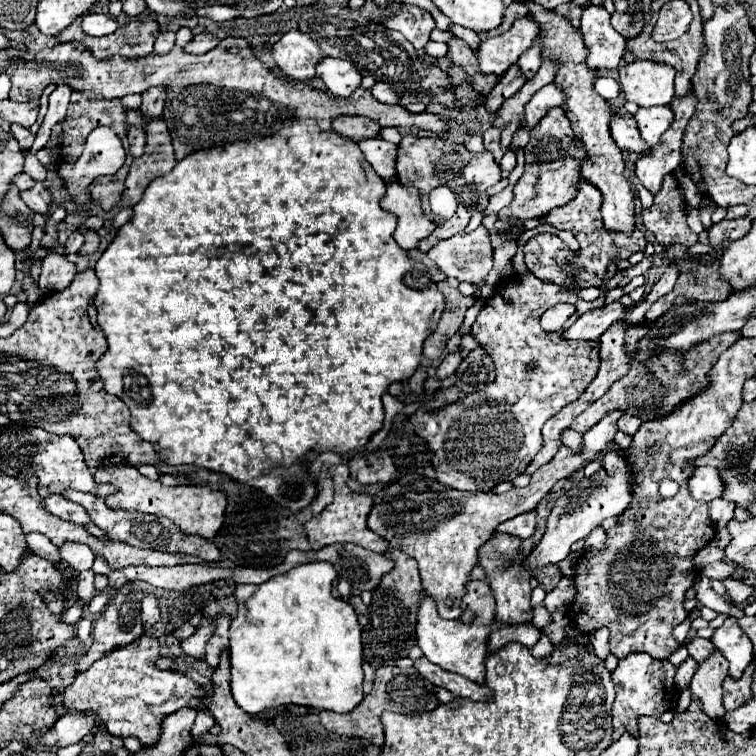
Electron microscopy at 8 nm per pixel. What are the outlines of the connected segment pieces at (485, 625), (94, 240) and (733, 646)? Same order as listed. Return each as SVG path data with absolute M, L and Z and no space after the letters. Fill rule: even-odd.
M471 580L467 584L467 594L461 606L463 610L471 610L477 614L477 620L473 624L465 624L461 620L443 620L437 614L435 602L429 596L425 596L419 606L419 614L417 614L417 646L423 650L429 662L441 666L443 670L461 674L469 678L471 682L483 684L485 682L485 658L489 654L487 640L491 634L491 624L495 620L495 598L491 594L489 584Z
M87 232L85 234L85 244L83 244L83 248L79 250L79 254L81 256L91 256L95 250L97 250L97 246L99 246L99 236L97 236L97 232Z
M727 618L725 624L715 630L711 642L729 662L729 676L739 680L753 660L753 644L749 636L739 628L735 618Z

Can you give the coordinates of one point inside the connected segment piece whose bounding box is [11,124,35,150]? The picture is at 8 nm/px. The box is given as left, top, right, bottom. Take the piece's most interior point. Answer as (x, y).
(24, 137)

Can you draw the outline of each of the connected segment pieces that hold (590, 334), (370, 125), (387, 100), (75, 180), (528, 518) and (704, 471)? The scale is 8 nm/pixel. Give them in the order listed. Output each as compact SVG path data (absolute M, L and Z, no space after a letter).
M613 302L605 308L597 308L579 316L569 328L563 330L565 340L599 340L599 336L621 318L623 304Z
M335 118L331 128L341 136L351 138L353 142L361 142L367 138L379 138L379 132L381 132L381 126L367 118Z
M377 82L373 88L371 88L371 94L381 100L383 104L399 104L399 94L387 84L387 82Z
M95 128L95 130L89 134L87 142L85 142L85 150L83 150L79 162L77 162L77 164L67 164L67 162L63 162L59 174L61 174L67 190L75 196L75 202L77 202L79 206L87 208L87 212L89 212L91 216L111 218L115 212L105 212L105 210L101 210L99 206L93 204L93 198L91 198L91 194L89 194L89 186L91 186L91 182L93 182L97 176L117 172L117 170L123 166L123 162L125 162L125 150L123 150L123 144L121 144L119 136L117 136L111 128Z
M535 512L531 514L521 514L521 518L511 518L503 524L499 524L497 528L499 534L509 534L509 536L517 536L521 540L529 538L535 532Z
M695 468L695 474L689 482L689 490L695 500L711 502L711 500L723 496L725 482L719 476L719 470L715 470L715 468Z

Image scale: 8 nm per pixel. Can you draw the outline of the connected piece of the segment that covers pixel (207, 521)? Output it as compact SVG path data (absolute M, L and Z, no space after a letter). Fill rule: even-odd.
M127 464L105 466L97 470L97 482L117 484L119 494L107 496L105 502L115 510L133 510L143 514L153 514L159 518L169 518L183 534L193 534L201 538L215 538L219 528L223 526L223 516L227 508L227 496L223 492L215 492L207 486L163 486L159 480L149 480L137 472L137 468Z

